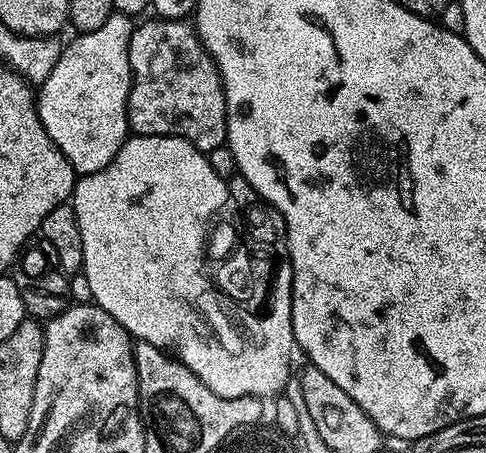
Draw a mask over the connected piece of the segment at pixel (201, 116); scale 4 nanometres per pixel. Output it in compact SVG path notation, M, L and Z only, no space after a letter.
M153 20L133 28L128 48L132 68L132 89L128 92L131 132L141 137L181 137L208 154L228 140L226 95L216 62L187 20Z

